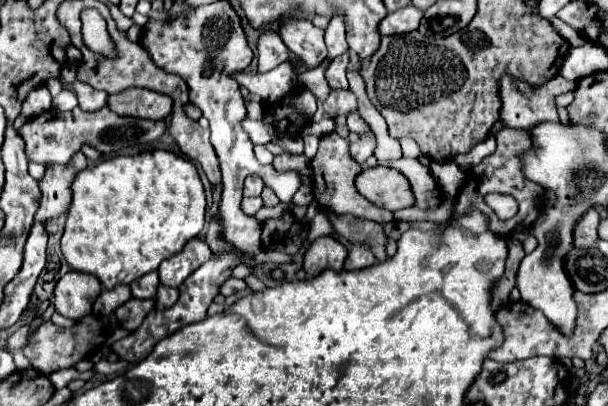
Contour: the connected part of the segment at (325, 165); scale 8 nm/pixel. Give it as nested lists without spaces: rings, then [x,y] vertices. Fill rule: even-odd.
[[[337,132],[325,134],[319,142],[319,150],[315,154],[315,158],[311,160],[311,168],[313,168],[313,188],[315,188],[315,196],[319,196],[319,202],[323,208],[331,210],[333,214],[341,216],[341,214],[353,214],[359,218],[367,218],[367,220],[375,220],[379,224],[393,220],[393,214],[389,210],[383,210],[379,206],[373,206],[371,202],[367,202],[355,188],[355,176],[361,172],[361,166],[349,156],[349,142],[343,140]]]

